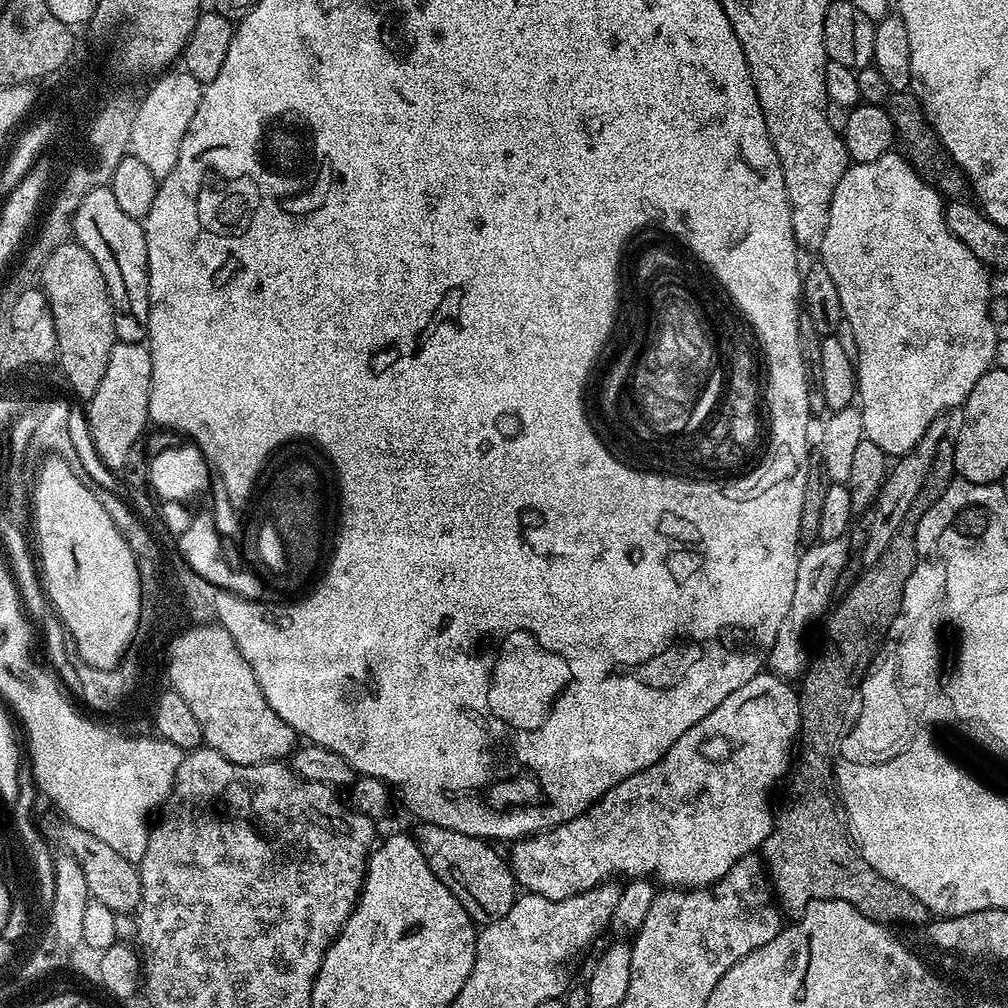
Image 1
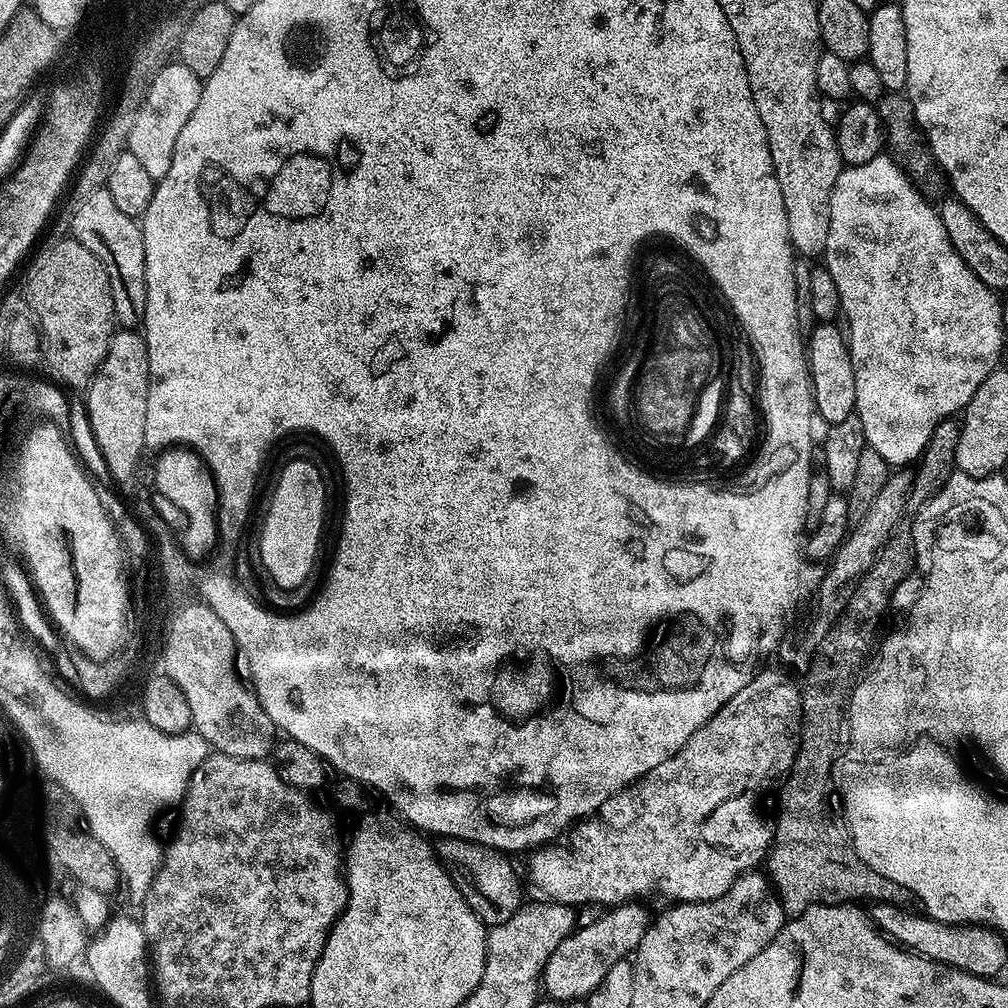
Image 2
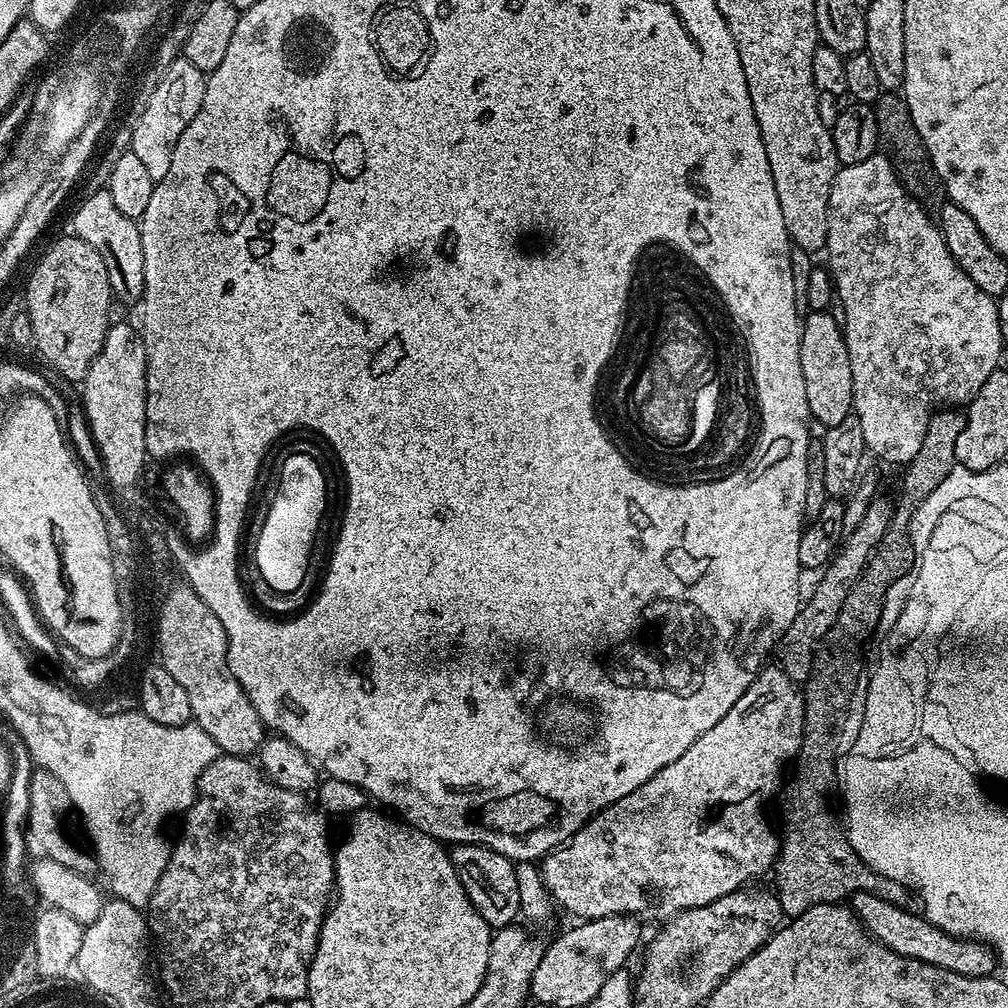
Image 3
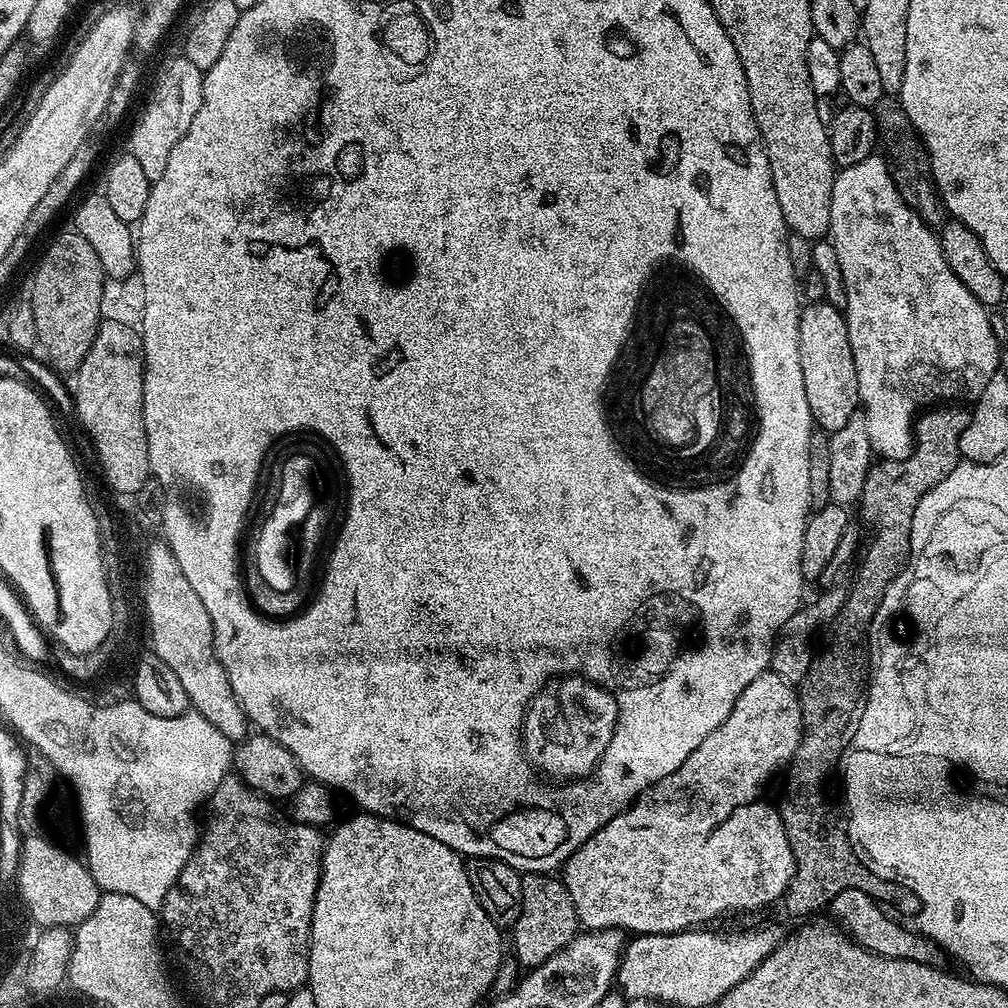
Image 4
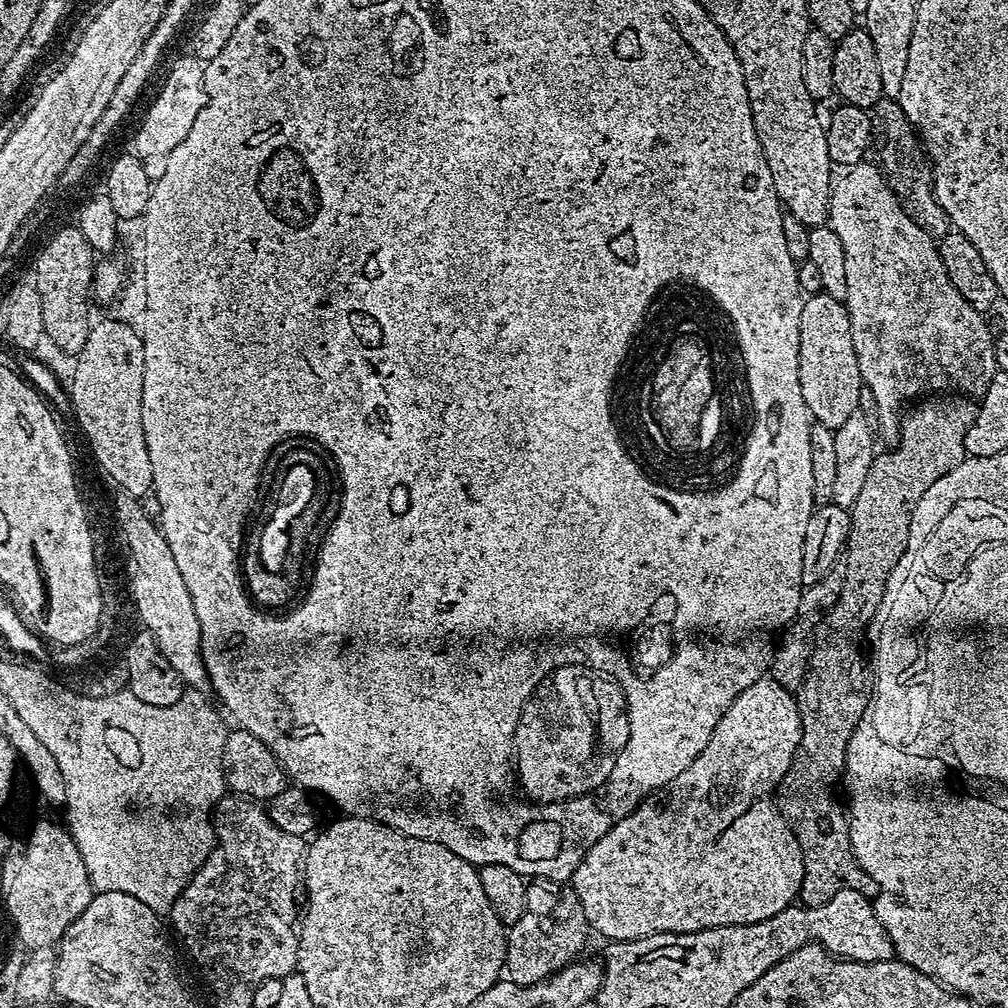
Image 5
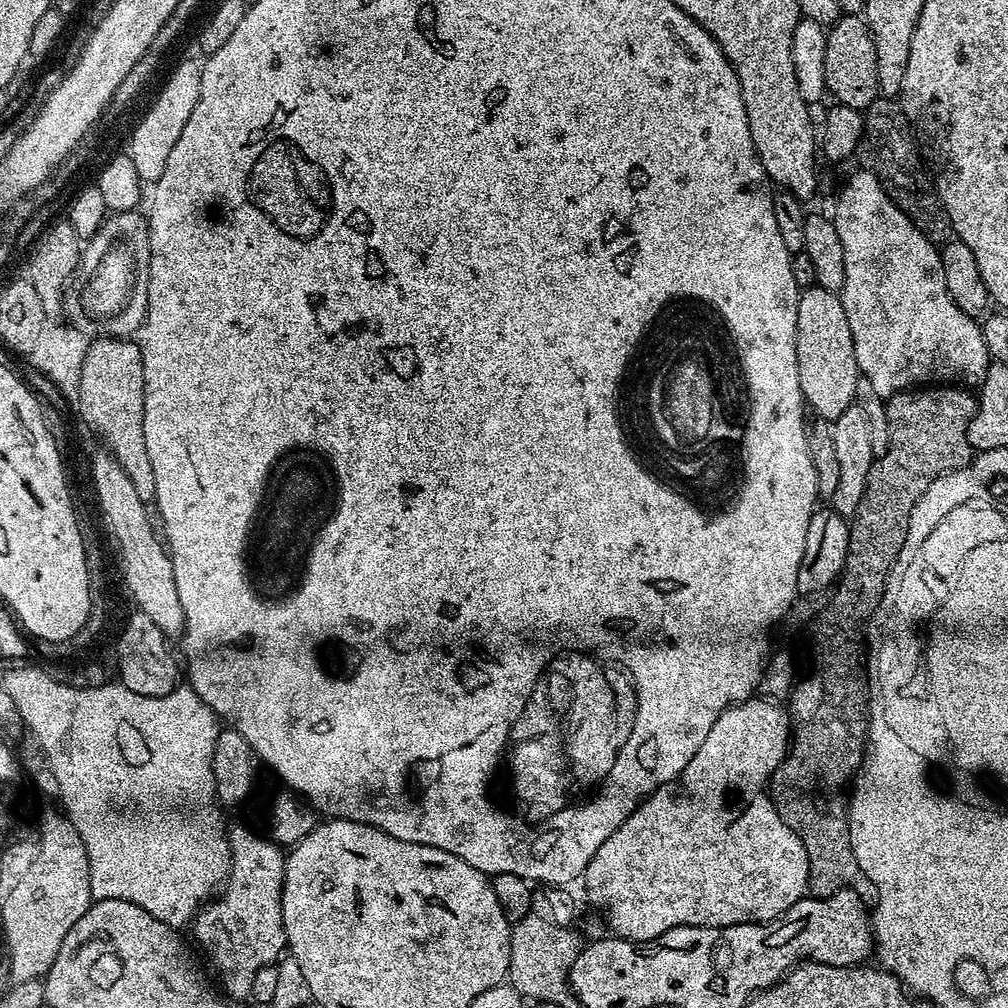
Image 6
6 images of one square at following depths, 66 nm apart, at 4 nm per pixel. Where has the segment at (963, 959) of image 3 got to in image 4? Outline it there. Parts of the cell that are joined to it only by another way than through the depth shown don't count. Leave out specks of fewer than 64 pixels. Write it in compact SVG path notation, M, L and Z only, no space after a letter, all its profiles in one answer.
M842 890L832 899L830 912L833 912L835 923L843 928L853 940L857 940L866 950L870 950L879 956L886 958L899 958L900 960L913 960L933 966L941 963L942 949L939 944L934 943L926 936L921 936L919 931L903 928L887 912L878 910L876 901L865 894L862 890Z

